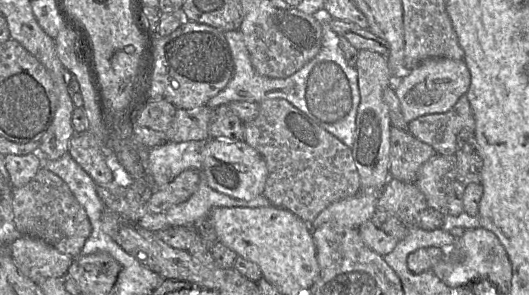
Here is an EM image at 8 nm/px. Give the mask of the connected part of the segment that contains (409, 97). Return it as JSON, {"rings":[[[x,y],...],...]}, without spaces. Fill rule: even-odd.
{"rings":[[[431,58],[408,71],[401,80],[396,81],[394,91],[400,101],[403,118],[407,123],[410,123],[413,119],[423,115],[446,113],[449,111],[462,96],[467,94],[470,83],[471,74],[464,60]]]}

